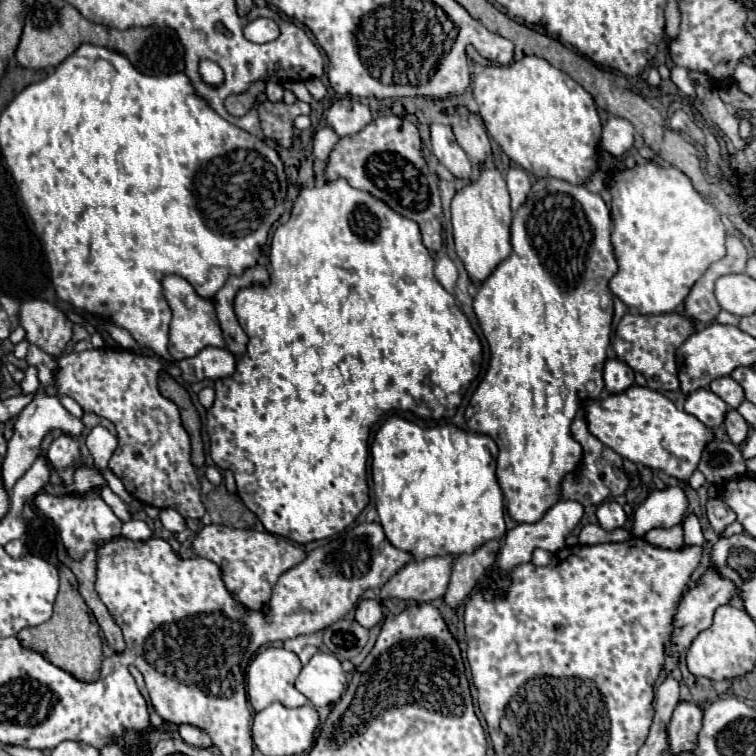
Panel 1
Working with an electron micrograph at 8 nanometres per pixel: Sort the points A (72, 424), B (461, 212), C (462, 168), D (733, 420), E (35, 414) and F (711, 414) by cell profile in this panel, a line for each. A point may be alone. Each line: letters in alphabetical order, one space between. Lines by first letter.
A E
B
C
D
F

